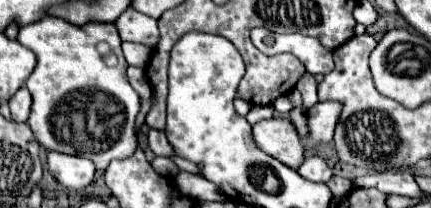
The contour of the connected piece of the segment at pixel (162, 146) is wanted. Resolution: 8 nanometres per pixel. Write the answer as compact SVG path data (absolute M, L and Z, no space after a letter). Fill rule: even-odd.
M149 131L149 147L159 157L173 157L175 155L175 151L173 151L171 143L167 141L165 133L159 133L159 131Z

